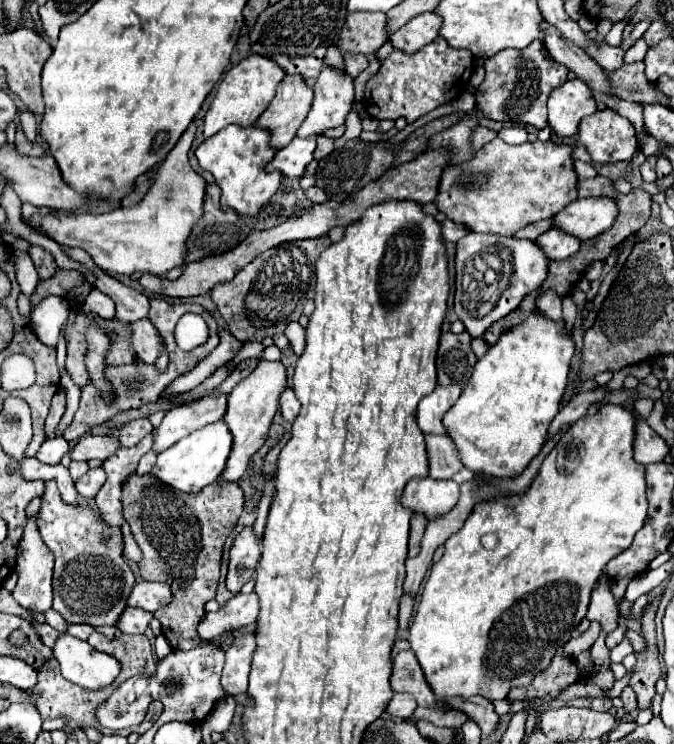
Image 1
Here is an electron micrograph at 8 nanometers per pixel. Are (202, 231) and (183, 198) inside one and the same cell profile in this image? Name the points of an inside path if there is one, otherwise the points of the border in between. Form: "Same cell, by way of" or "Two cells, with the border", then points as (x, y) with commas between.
Two cells, with the border (181, 265), (185, 254), (187, 254), (187, 238), (191, 235), (191, 230), (195, 226), (196, 221), (199, 221), (203, 215), (204, 187), (208, 184)

